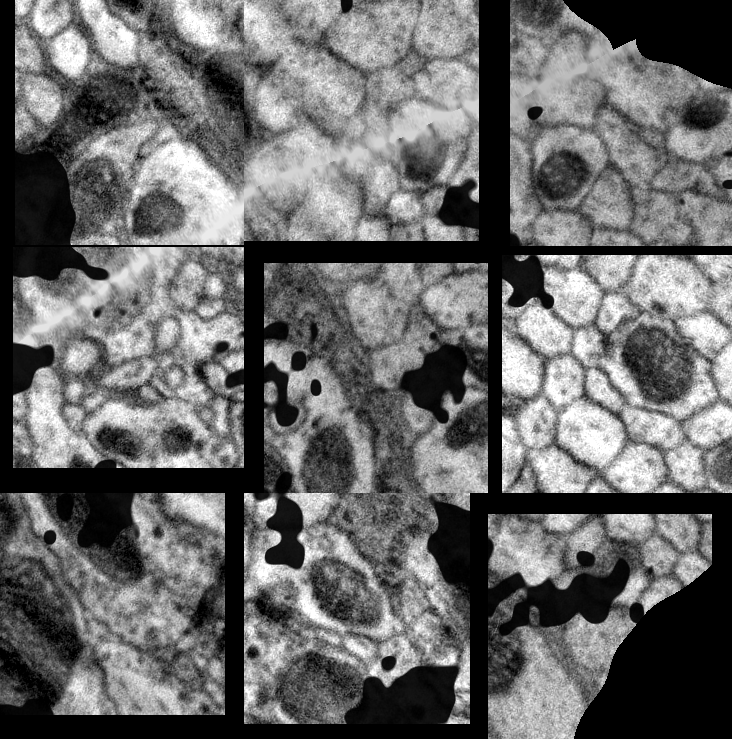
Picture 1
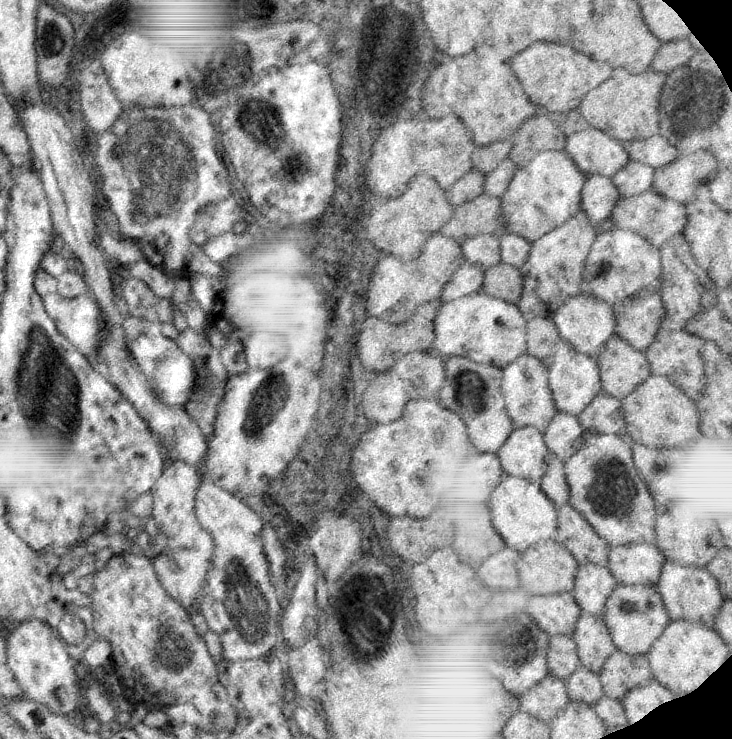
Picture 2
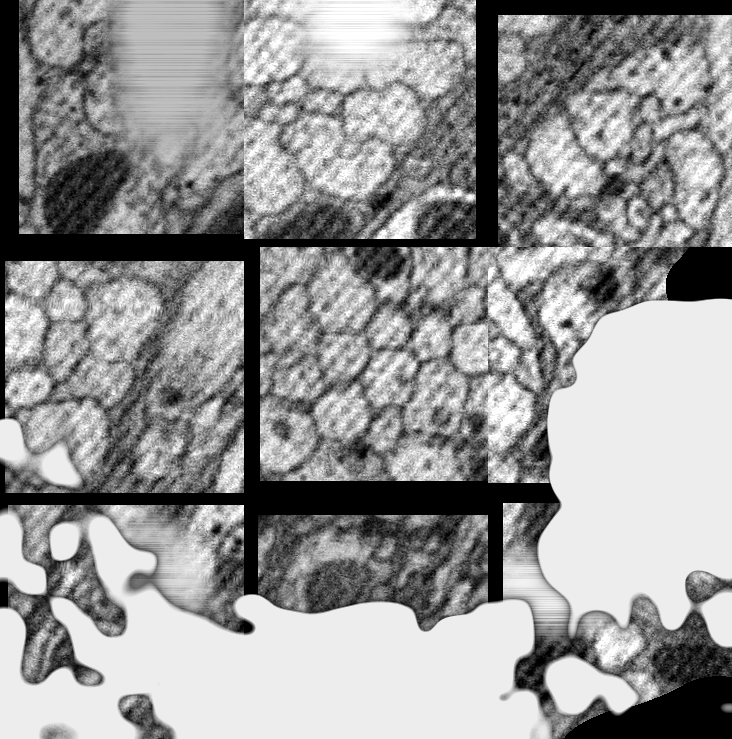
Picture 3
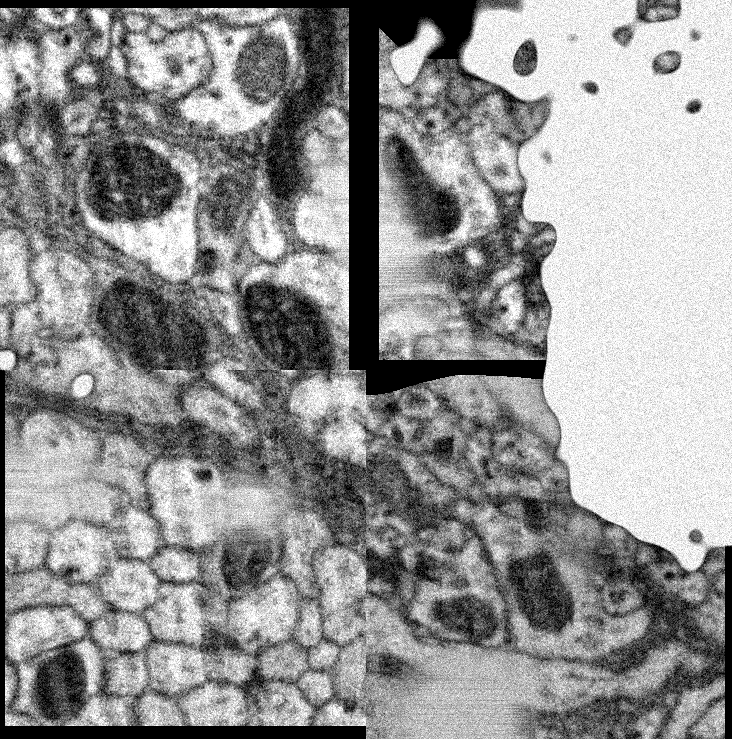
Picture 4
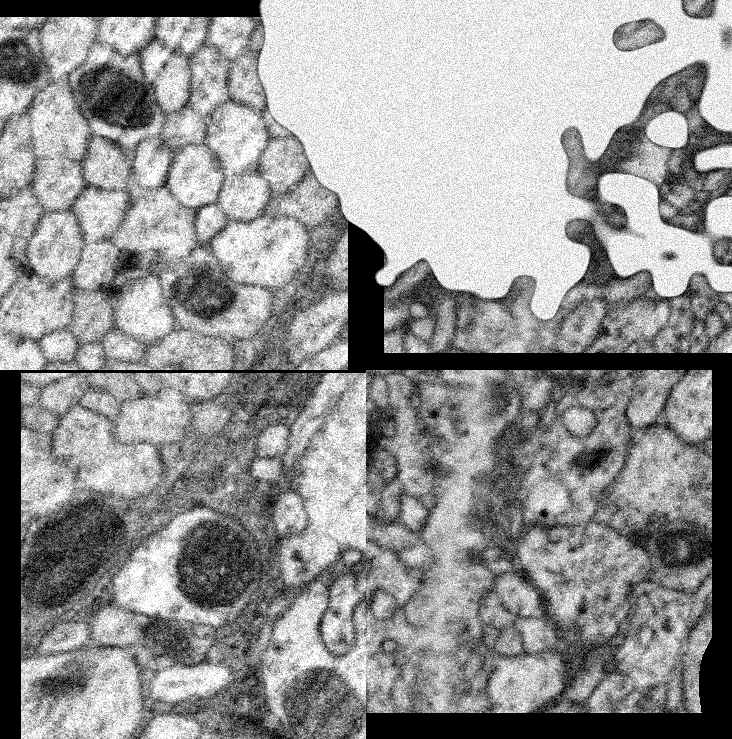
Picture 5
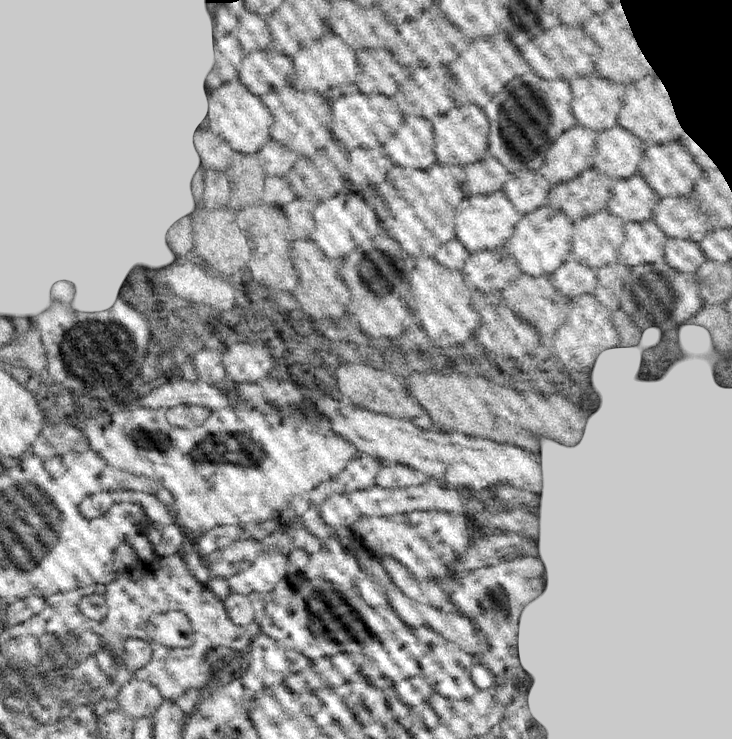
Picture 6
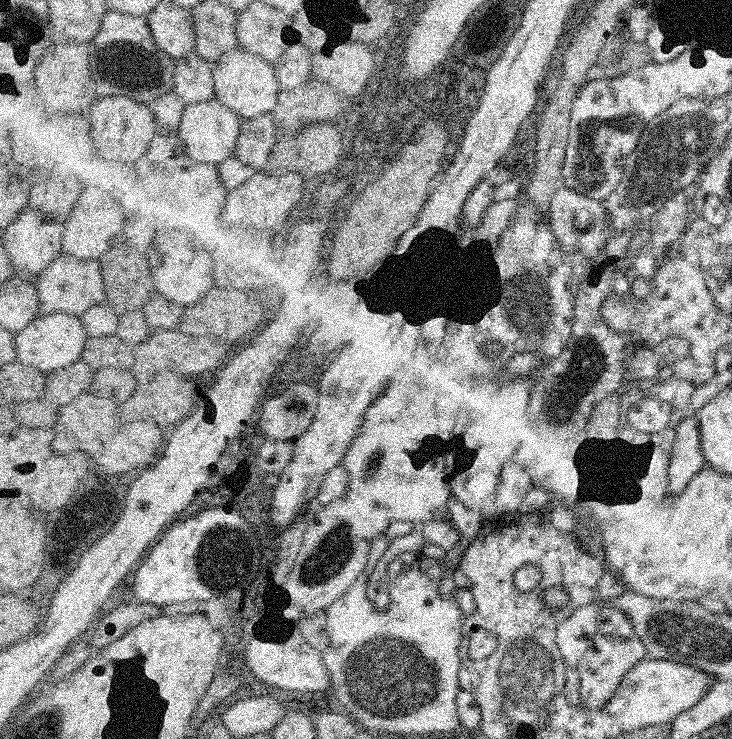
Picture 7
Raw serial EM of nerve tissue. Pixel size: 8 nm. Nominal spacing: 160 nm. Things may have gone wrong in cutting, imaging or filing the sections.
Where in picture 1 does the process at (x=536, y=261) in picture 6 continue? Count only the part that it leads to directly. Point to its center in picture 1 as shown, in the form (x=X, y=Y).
(x=592, y=435)

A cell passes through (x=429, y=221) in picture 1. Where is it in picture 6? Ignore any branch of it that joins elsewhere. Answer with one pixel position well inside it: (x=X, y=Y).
(x=319, y=177)

